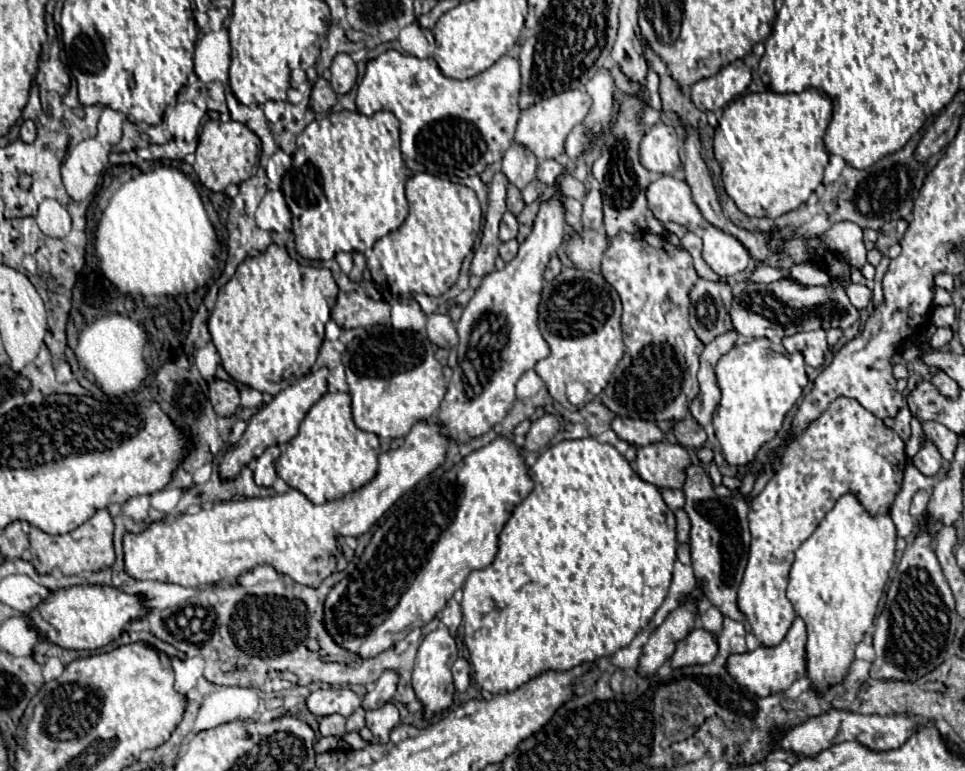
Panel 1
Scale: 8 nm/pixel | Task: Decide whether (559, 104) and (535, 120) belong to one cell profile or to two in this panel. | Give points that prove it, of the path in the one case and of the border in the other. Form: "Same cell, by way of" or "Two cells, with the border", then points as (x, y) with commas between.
Same cell, by way of (547, 117)

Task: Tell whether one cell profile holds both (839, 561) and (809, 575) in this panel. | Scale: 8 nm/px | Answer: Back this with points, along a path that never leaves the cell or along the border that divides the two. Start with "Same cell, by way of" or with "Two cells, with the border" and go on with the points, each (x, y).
Same cell, by way of (827, 559), (817, 561)

